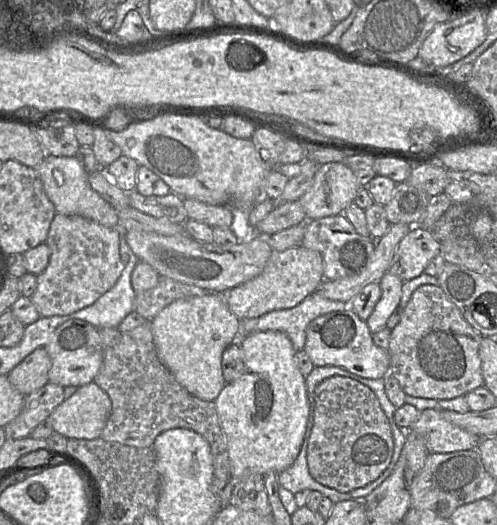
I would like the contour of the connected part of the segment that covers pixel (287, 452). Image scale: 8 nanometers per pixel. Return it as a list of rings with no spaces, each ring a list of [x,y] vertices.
[[[276,330],[251,333],[243,338],[240,348],[244,353],[244,373],[235,381],[226,383],[214,401],[227,441],[232,479],[257,474],[264,476],[270,471],[280,473],[289,468],[301,450],[310,412],[306,378],[296,364],[296,351],[285,333]]]

